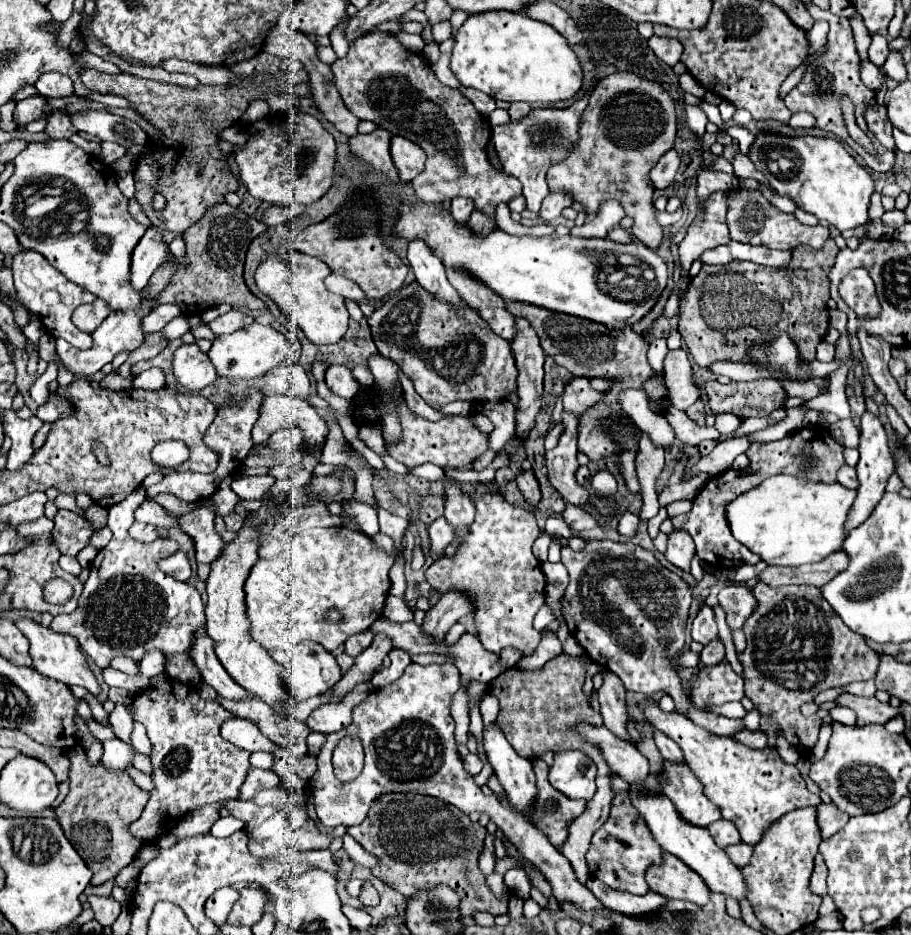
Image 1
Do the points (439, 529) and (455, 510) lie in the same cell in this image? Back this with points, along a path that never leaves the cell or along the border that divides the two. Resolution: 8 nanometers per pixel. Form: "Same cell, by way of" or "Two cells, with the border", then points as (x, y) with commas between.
Two cells, with the border (443, 517), (446, 518), (448, 524), (451, 524), (453, 526), (455, 532), (452, 543), (448, 544), (448, 547), (445, 549), (445, 555)

